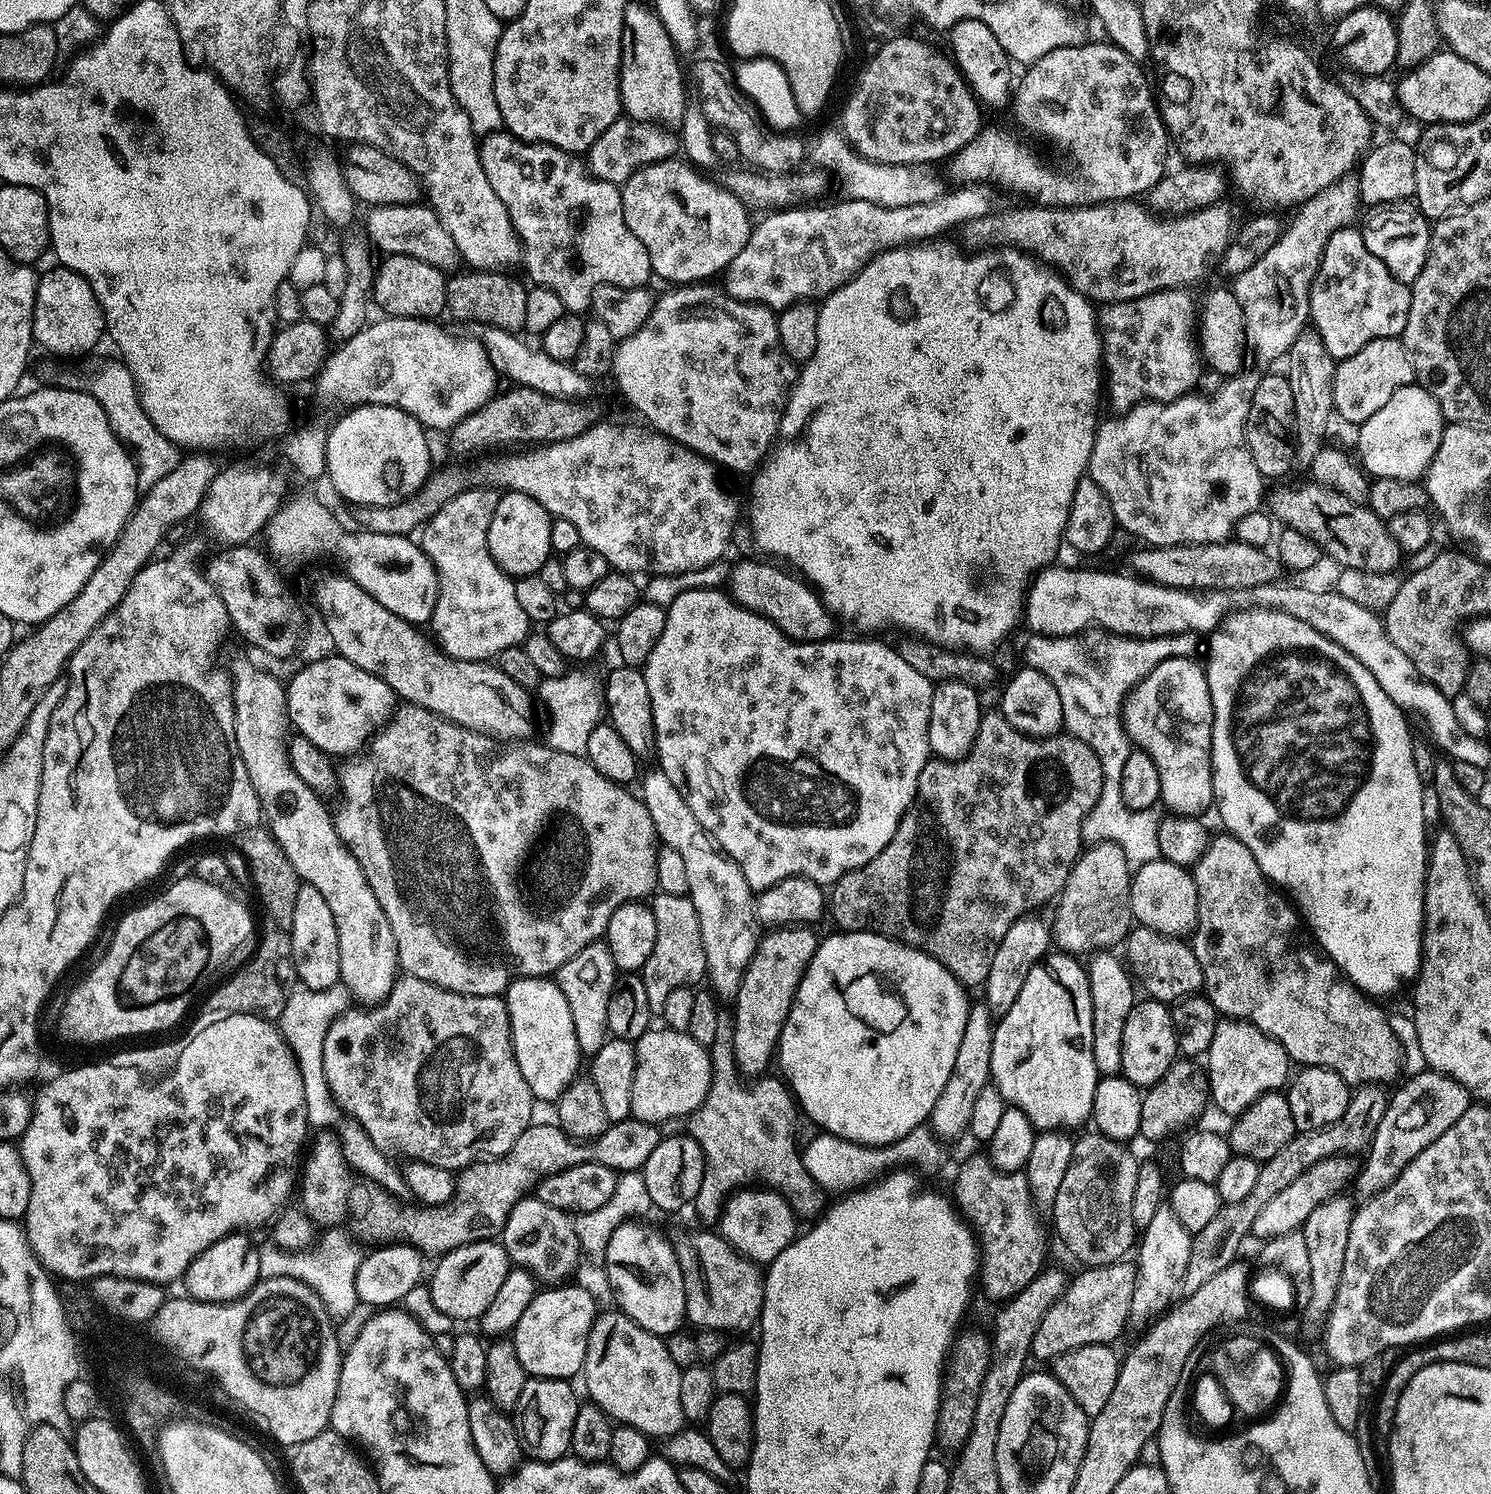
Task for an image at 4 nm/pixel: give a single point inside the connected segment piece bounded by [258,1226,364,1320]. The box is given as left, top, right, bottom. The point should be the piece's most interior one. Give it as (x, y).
(330, 1270)

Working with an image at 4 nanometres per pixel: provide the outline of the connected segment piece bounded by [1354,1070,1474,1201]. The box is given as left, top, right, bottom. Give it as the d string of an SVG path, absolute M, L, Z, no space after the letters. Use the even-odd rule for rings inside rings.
M1429 1070L1417 1076L1409 1076L1403 1082L1405 1084L1397 1092L1391 1093L1386 1114L1382 1114L1382 1122L1378 1122L1378 1130L1374 1130L1372 1143L1366 1149L1364 1165L1361 1168L1359 1165L1355 1173L1355 1195L1360 1195L1361 1201L1377 1196L1386 1186L1390 1186L1390 1182L1394 1182L1398 1174L1402 1174L1402 1170L1406 1170L1406 1166L1410 1166L1410 1162L1418 1158L1418 1154L1422 1154L1426 1146L1430 1146L1430 1142L1442 1138L1442 1134L1446 1134L1446 1130L1450 1130L1450 1126L1454 1126L1454 1122L1458 1122L1458 1118L1462 1118L1462 1114L1466 1114L1466 1110L1474 1103L1474 1097L1466 1090L1466 1086L1462 1086L1453 1076L1445 1076L1442 1072Z

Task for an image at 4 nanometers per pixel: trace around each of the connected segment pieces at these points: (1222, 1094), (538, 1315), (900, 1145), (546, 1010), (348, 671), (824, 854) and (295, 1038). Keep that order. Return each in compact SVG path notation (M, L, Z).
M1221 1018L1218 1030L1214 1030L1214 1042L1210 1042L1210 1050L1206 1057L1211 1103L1217 1104L1228 1118L1235 1118L1267 1092L1281 1091L1290 1079L1288 1067L1288 1055L1278 1041L1246 1020Z
M575 1282L537 1291L510 1333L512 1345L518 1350L518 1362L522 1362L524 1371L532 1378L545 1376L551 1380L571 1381L572 1376L579 1377L584 1367L587 1342L597 1317L595 1298Z
M917 1126L914 1130L903 1133L899 1140L891 1142L857 1142L855 1140L844 1140L841 1136L835 1134L819 1134L808 1145L803 1145L802 1155L804 1165L810 1174L810 1178L814 1178L814 1182L819 1184L821 1188L832 1194L842 1194L847 1190L854 1190L859 1186L867 1185L870 1181L882 1176L889 1170L899 1169L901 1166L916 1166L918 1164L922 1168L936 1168L944 1160L944 1148L938 1139L936 1132L928 1126Z
M522 976L509 983L502 999L508 1008L514 1058L518 1062L518 1070L522 1070L522 1078L526 1078L526 1086L530 1086L537 1101L559 1100L577 1077L576 1070L582 1061L578 1038L574 1038L574 1022L570 1018L566 994L562 994L555 979Z
M338 654L324 656L313 664L305 666L301 672L292 676L292 681L287 681L288 693L288 718L291 727L297 733L309 739L314 746L318 747L329 757L348 758L359 753L367 745L368 741L376 735L377 731L388 723L394 709L398 704L396 693L390 690L390 686L382 678L374 674L366 674L354 662L342 658Z
M699 588L698 590L686 590L686 594L678 594L678 598L674 598L674 602L670 602L664 617L666 618L666 626L662 630L662 638L658 638L654 650L650 650L650 658L642 665L646 687L650 690L650 706L654 716L654 730L656 731L654 756L660 759L658 768L666 774L667 778L670 778L670 781L681 792L686 806L690 808L694 818L710 835L716 848L740 867L746 882L756 894L782 882L782 878L790 878L791 876L805 876L813 880L815 884L831 886L835 884L838 878L842 878L842 874L866 866L866 862L870 862L870 858L877 856L890 842L890 838L894 838L900 825L900 819L904 816L905 810L912 805L912 800L916 796L918 774L922 774L922 766L926 766L926 762L930 759L928 727L930 726L933 681L926 679L922 674L918 674L918 670L914 670L914 666L910 666L910 662L905 662L902 659L902 654L893 645L891 648L890 645L883 644L880 640L839 640L839 638L833 638L821 640L819 644L802 644L799 640L792 640L785 632L778 630L778 626L774 626L774 622L746 610L738 601L733 600L727 591L720 588Z
M339 982L334 986L326 986L326 990L310 990L297 986L292 989L290 998L286 998L286 1006L278 1021L278 1031L284 1037L284 1043L288 1045L296 1070L302 1078L304 1105L309 1125L313 1129L332 1130L330 1128L342 1120L337 1102L326 1082L326 1070L322 1066L322 1046L326 1046L326 1030L330 1030L333 1022L348 1011L352 1003L350 990Z

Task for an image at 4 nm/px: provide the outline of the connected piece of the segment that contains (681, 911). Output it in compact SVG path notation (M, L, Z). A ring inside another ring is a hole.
M660 892L651 897L650 907L656 923L656 937L654 950L650 950L650 958L646 958L642 975L646 999L650 1002L653 1013L659 1014L662 1006L666 1006L666 994L670 994L675 988L696 986L700 979L705 979L708 968L698 912L690 896Z

